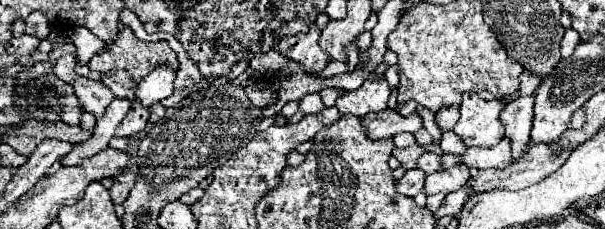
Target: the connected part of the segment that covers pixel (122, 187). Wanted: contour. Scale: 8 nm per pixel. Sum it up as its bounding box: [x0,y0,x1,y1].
[109,171,137,203]

